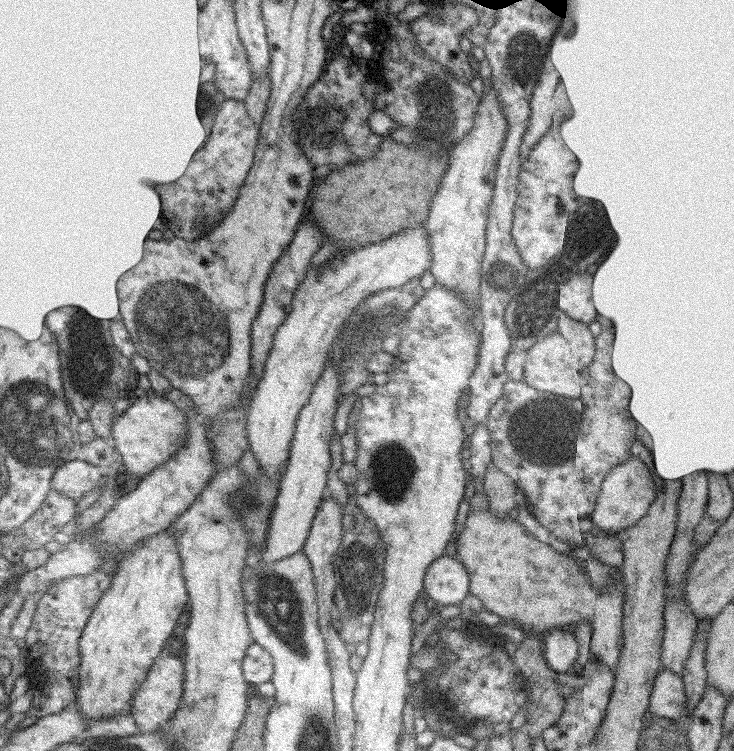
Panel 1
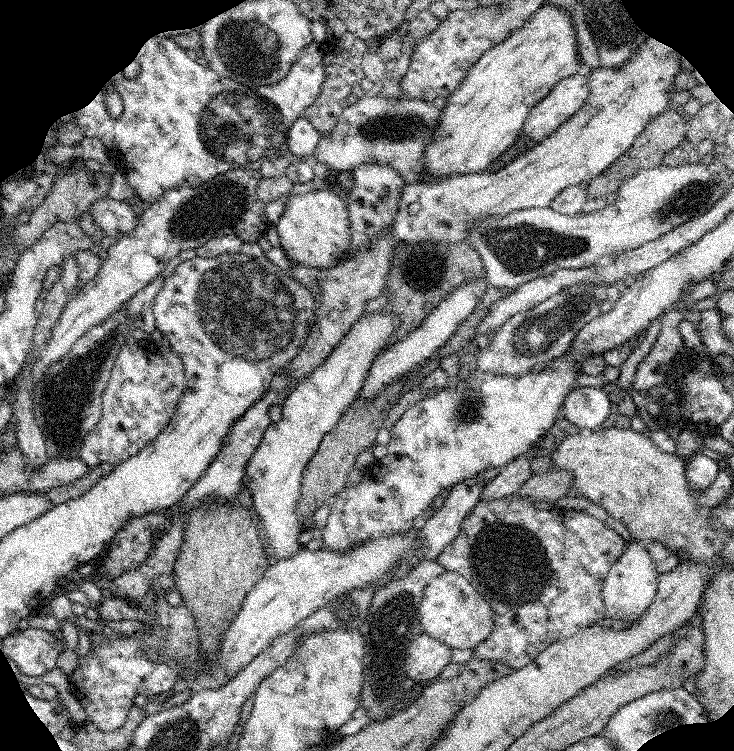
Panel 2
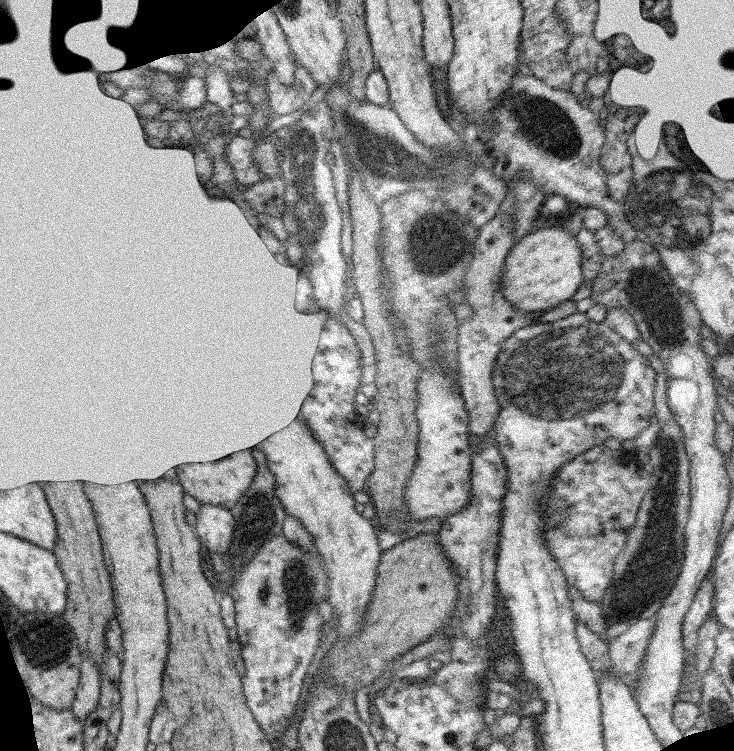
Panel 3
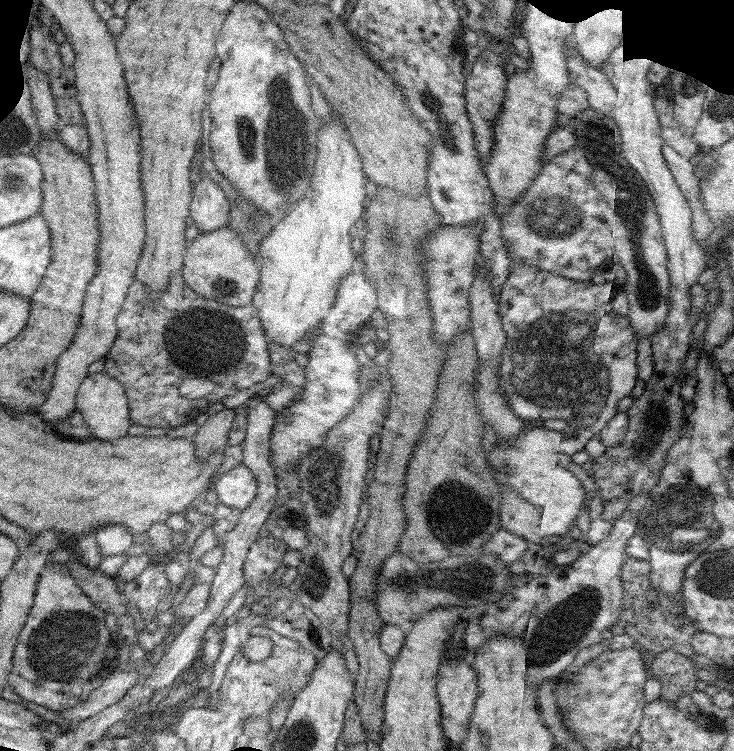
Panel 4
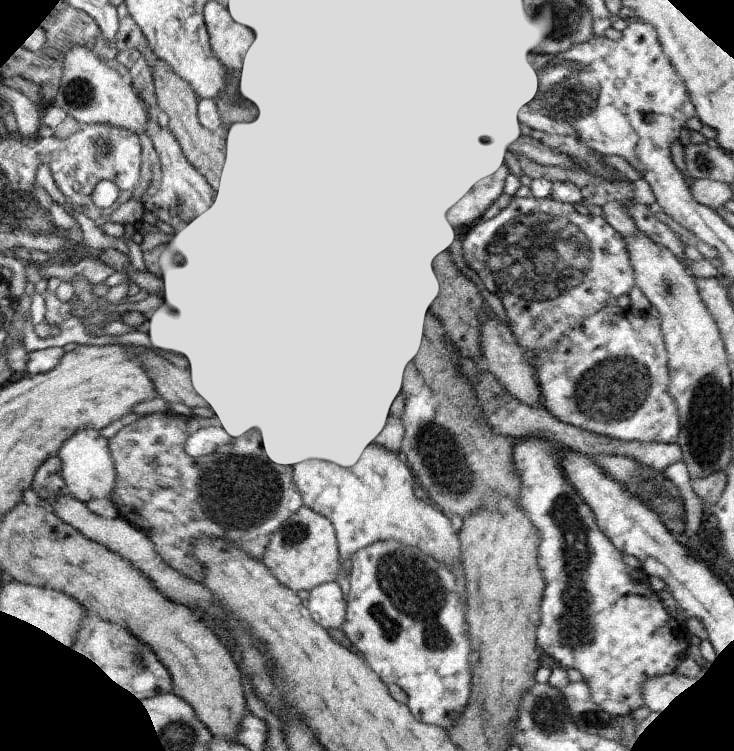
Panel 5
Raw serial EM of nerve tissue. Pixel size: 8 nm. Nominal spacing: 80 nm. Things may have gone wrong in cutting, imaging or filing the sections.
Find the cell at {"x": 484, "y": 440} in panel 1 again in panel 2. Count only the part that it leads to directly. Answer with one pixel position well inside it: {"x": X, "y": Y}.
{"x": 510, "y": 480}

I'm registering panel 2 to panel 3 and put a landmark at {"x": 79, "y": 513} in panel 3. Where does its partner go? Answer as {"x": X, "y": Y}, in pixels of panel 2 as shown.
{"x": 538, "y": 735}

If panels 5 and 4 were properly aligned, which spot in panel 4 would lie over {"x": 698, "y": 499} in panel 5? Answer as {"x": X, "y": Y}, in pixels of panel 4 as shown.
{"x": 558, "y": 93}

